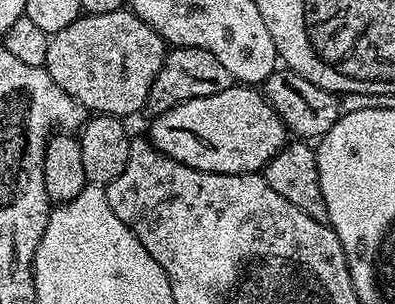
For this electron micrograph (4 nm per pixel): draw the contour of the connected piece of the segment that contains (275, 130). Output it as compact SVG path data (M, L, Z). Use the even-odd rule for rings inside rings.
M234 85L211 97L183 101L167 113L156 116L147 138L167 157L207 173L256 175L284 149L287 142L285 122L275 113L260 90L249 85Z

